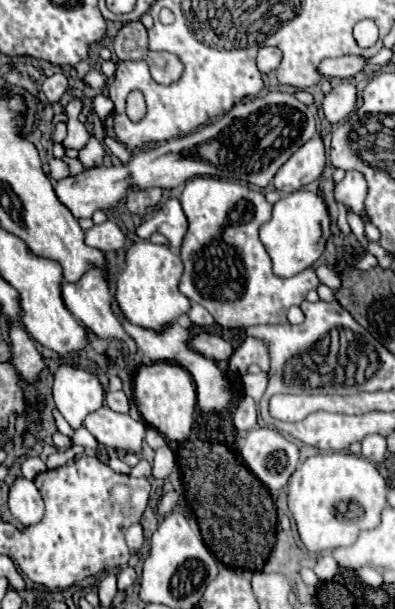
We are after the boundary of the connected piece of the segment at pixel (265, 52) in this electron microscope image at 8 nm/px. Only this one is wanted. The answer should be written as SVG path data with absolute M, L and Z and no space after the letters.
M262 47L258 51L258 69L262 73L270 73L270 71L278 69L280 59L282 59L282 53L278 47Z

